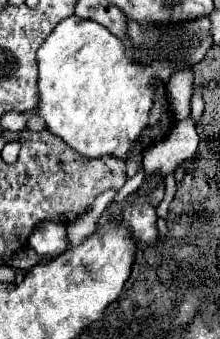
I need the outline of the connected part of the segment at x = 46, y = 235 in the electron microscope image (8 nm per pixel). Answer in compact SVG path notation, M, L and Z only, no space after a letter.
M40 222L28 238L38 256L60 256L68 248L66 228L60 222Z

